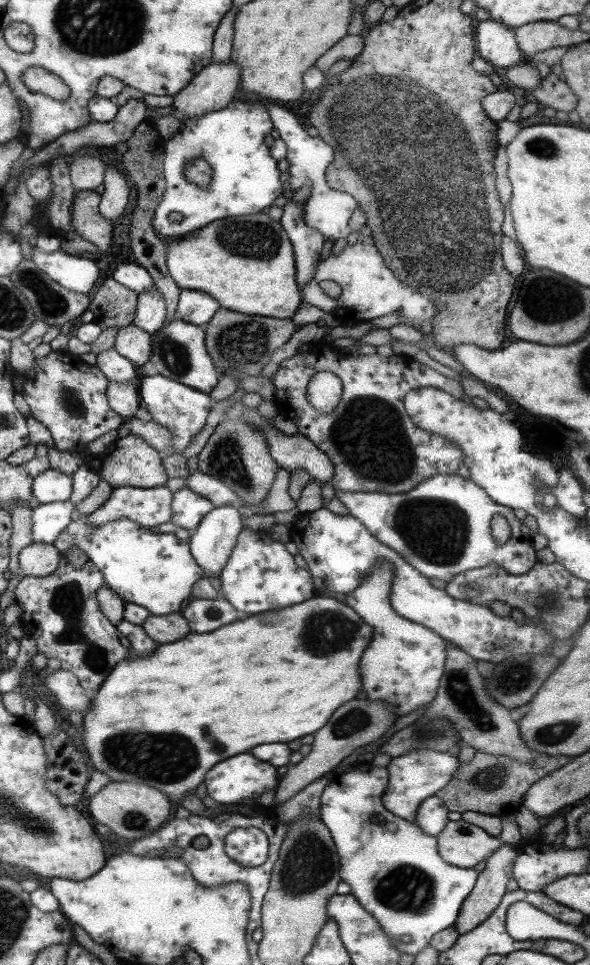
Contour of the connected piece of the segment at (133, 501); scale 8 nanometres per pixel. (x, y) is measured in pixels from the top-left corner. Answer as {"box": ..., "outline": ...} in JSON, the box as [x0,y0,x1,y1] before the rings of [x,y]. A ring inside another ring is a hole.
{"box":[88,485,172,528],"outline":[[[165,485],[155,488],[120,486],[112,489],[109,498],[88,514],[93,526],[109,520],[127,518],[149,528],[171,521],[172,493]]]}

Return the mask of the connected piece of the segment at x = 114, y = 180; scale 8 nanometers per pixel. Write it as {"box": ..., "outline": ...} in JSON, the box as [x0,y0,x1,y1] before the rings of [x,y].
{"box":[98,164,129,222],"outline":[[[107,164],[102,180],[104,191],[100,194],[98,209],[101,217],[109,219],[109,222],[113,222],[127,204],[129,198],[127,181],[123,170],[119,172],[113,165]]]}

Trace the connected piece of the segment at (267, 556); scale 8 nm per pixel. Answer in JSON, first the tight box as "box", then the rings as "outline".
{"box":[218,526,313,614],"outline":[[[242,526],[236,545],[218,576],[220,594],[239,612],[259,614],[303,602],[313,596],[313,582],[306,569],[299,568],[284,544],[274,541],[266,532]]]}

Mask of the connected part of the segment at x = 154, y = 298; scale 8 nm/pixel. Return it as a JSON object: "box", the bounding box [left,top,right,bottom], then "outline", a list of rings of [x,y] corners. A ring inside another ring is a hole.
{"box":[132,286,166,335],"outline":[[[153,286],[141,294],[136,294],[136,309],[132,326],[138,327],[147,335],[156,334],[164,326],[166,317],[165,300]]]}

